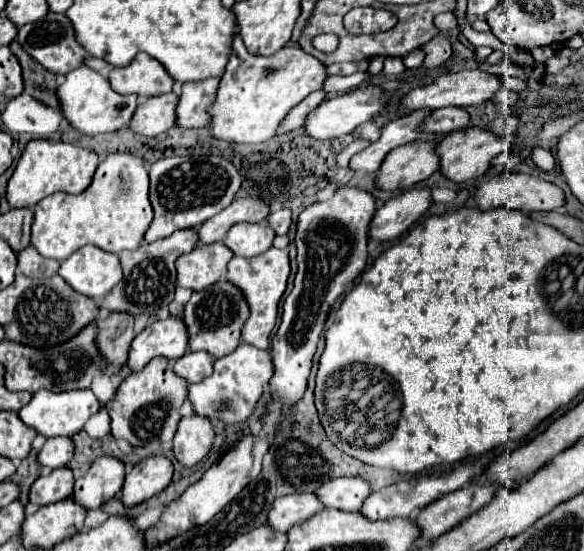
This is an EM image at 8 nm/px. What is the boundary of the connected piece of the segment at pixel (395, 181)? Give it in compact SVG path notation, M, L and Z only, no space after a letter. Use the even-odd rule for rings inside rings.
M412 141L410 145L390 151L378 169L376 187L386 191L408 189L428 179L440 169L436 145L436 141Z

